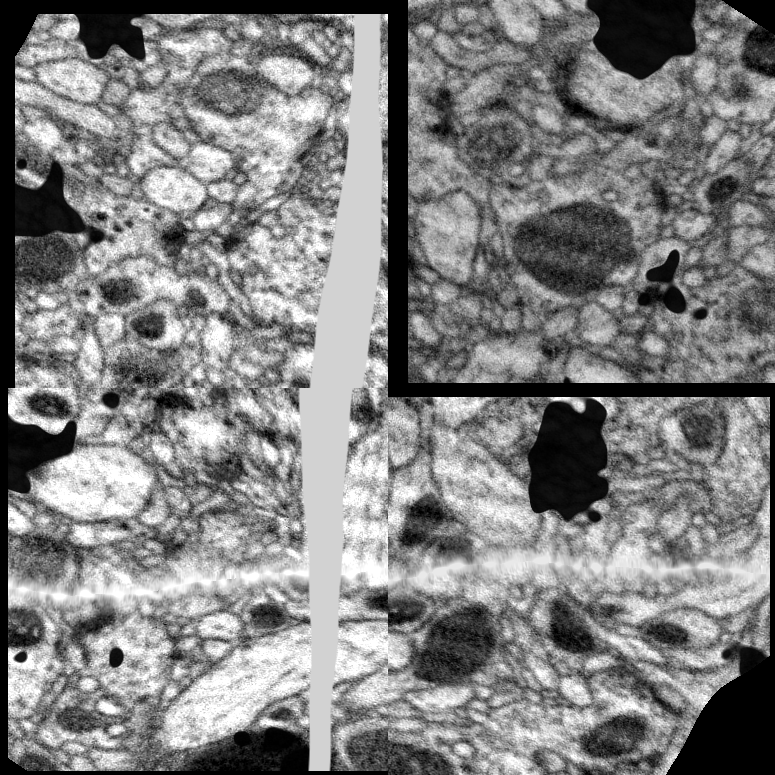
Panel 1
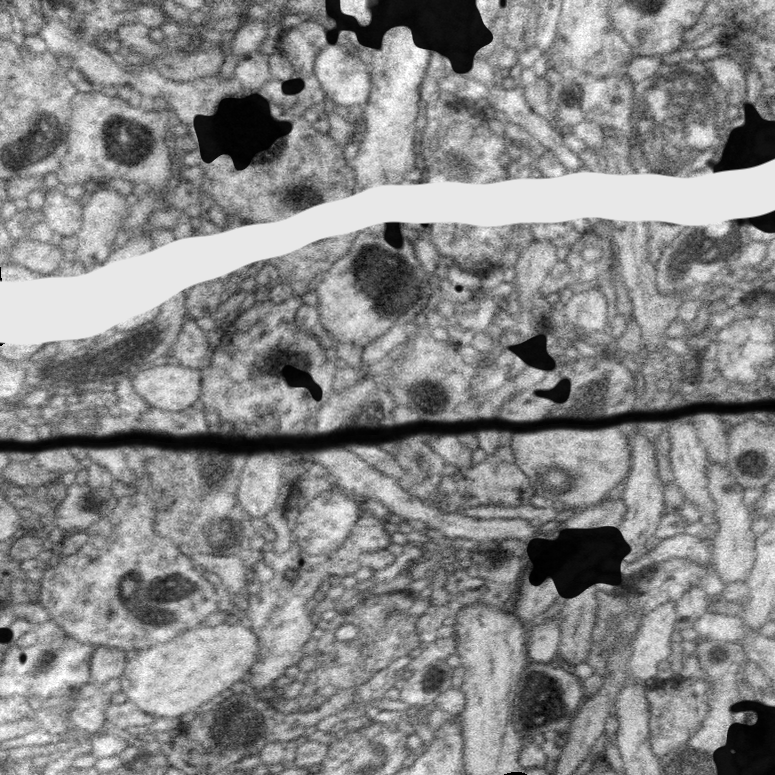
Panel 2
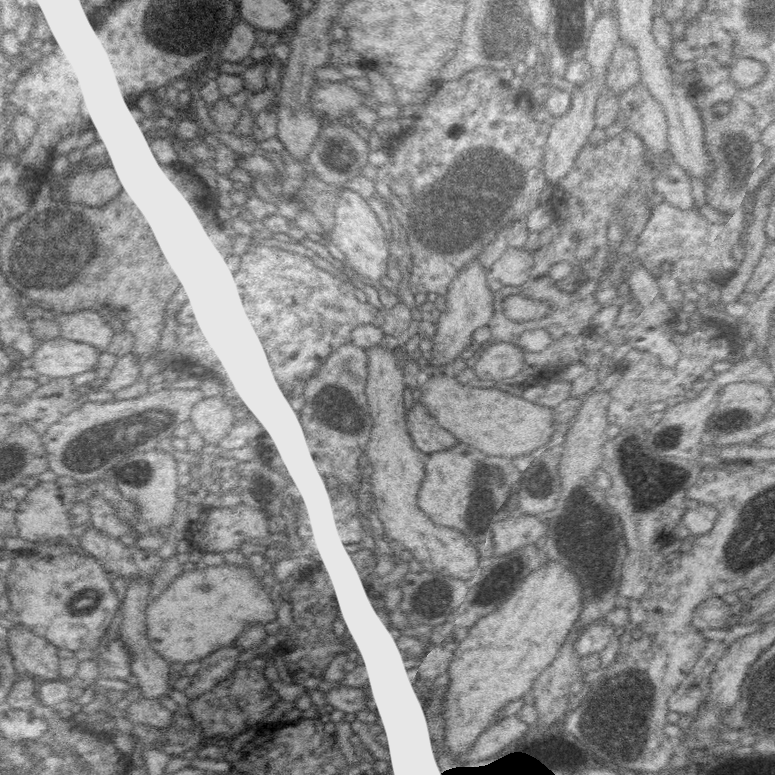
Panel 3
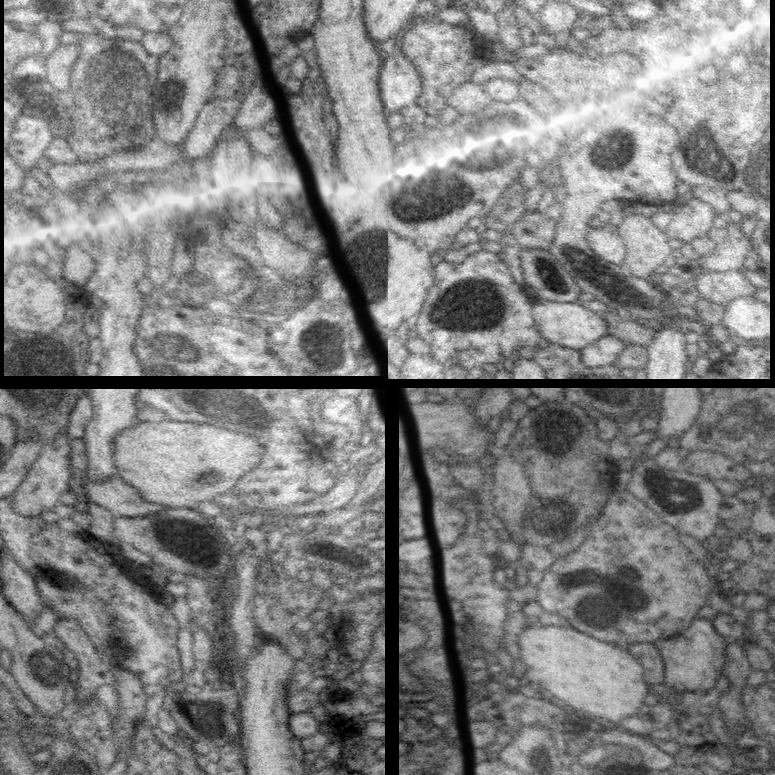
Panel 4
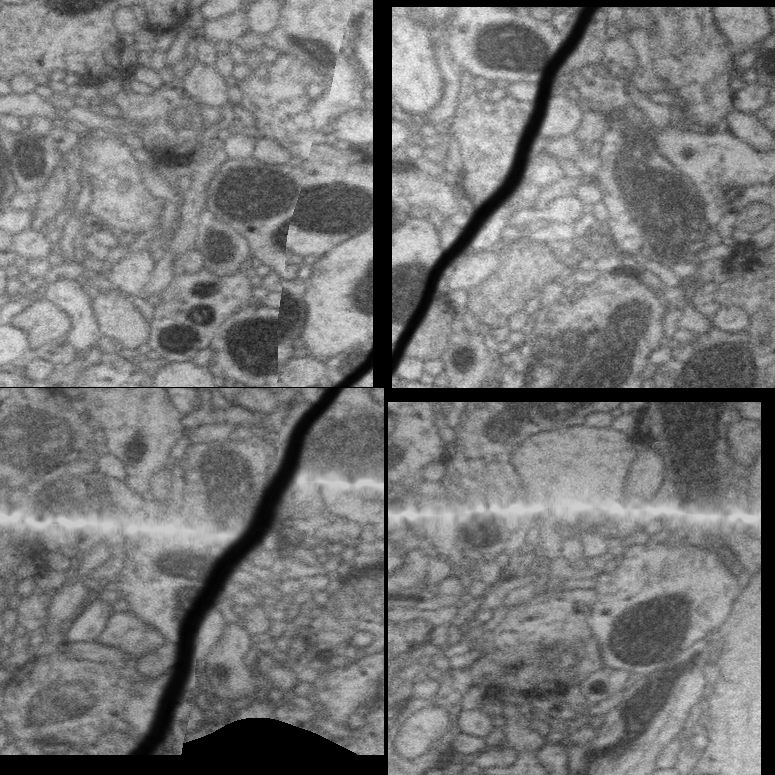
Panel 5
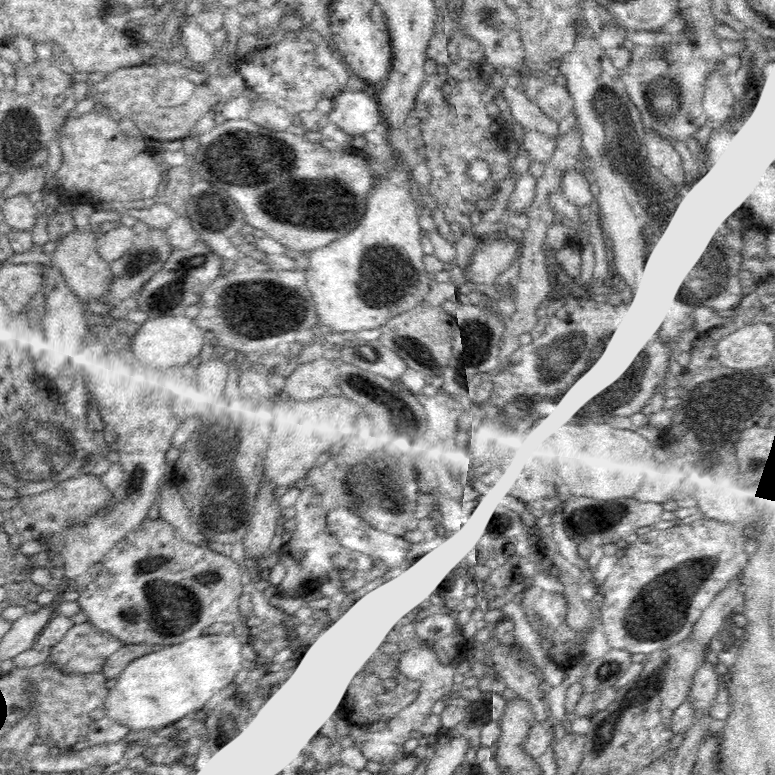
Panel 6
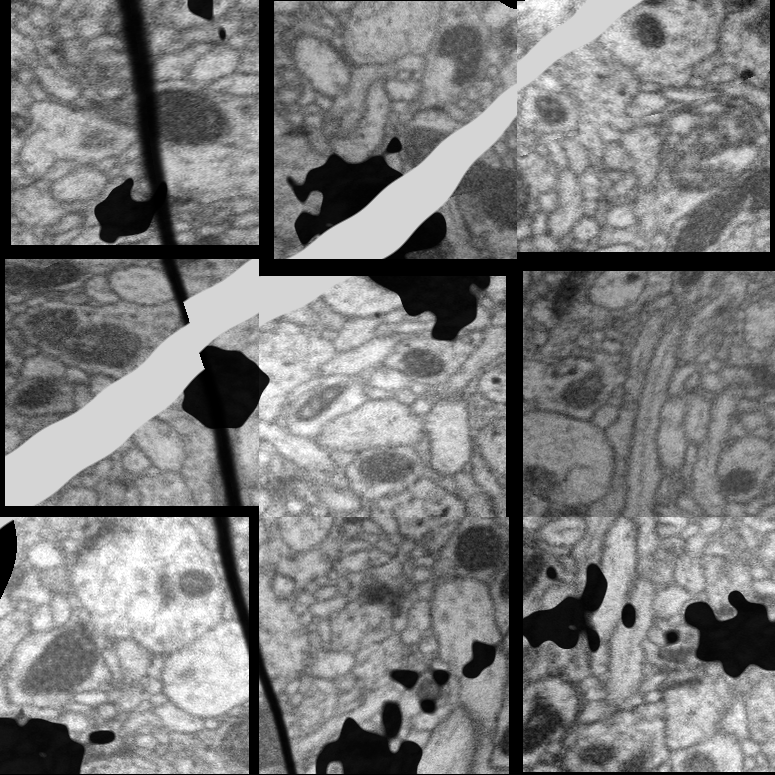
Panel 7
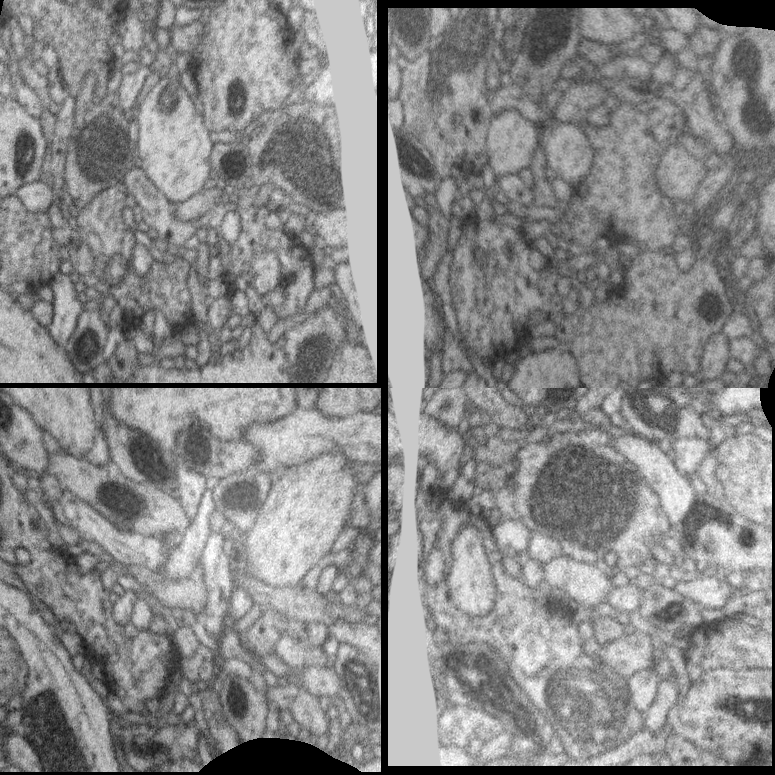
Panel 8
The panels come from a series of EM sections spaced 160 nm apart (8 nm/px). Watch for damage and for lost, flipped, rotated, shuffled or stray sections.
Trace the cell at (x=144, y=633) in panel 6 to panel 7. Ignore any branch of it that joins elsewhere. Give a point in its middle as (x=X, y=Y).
(x=158, y=580)

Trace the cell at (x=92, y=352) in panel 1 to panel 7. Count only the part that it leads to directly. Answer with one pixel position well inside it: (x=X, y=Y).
(x=162, y=443)

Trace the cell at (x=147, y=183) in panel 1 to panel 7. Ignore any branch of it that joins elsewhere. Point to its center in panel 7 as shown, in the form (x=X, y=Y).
(x=143, y=286)

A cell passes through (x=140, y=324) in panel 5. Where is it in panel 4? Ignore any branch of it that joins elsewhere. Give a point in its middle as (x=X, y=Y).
(x=647, y=248)

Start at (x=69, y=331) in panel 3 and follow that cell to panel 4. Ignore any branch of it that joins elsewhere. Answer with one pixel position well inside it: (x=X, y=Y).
(x=606, y=245)

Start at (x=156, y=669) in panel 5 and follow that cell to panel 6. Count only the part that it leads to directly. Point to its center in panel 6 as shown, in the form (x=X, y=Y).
(x=114, y=666)

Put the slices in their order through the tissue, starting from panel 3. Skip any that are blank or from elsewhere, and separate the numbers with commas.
3, 1, 8, 7, 2, 4, 6, 5

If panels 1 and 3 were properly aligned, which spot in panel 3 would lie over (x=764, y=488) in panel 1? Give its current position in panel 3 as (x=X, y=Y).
(x=739, y=253)

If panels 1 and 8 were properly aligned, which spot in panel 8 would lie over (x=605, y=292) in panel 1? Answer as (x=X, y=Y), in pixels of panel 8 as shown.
(x=549, y=537)

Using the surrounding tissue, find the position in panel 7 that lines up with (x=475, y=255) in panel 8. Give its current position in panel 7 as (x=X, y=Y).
(x=246, y=342)

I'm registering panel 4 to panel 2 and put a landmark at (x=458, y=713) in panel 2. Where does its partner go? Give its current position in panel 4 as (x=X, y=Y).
(x=305, y=728)

